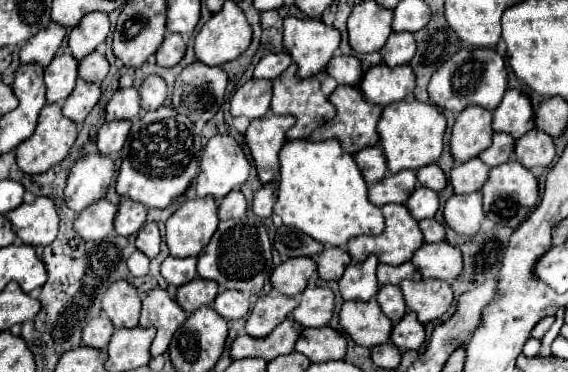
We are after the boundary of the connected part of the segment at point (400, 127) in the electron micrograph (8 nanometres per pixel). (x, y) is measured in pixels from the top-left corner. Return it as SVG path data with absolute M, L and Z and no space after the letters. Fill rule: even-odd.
M415 99L411 103L399 101L391 103L391 107L385 107L377 131L381 137L389 171L399 173L403 169L421 169L425 165L435 163L443 151L445 129L447 129L447 119L431 103L421 103Z

